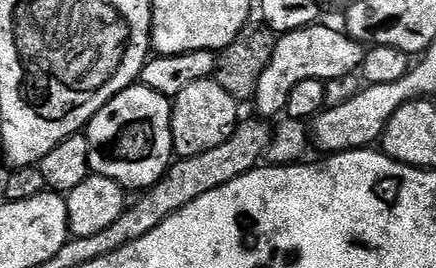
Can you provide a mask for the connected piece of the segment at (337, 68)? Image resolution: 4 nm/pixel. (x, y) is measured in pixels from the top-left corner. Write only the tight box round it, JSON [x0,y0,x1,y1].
[251,24,366,120]

